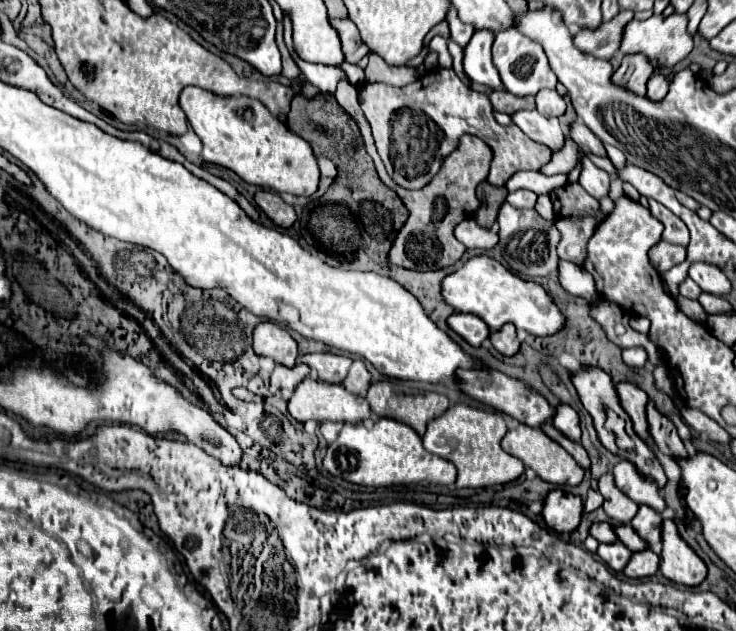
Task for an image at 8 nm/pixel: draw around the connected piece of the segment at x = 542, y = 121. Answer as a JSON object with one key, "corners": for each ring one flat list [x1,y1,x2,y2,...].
{"corners":[[521,110,513,114,513,122,535,142,557,152,565,144,565,132,559,118,543,116,537,110]]}

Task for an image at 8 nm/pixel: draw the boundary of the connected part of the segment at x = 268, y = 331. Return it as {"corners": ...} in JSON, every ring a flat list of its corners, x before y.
{"corners":[[261,322,253,330,253,350,259,356,269,356,277,364,293,366,297,358,297,342,275,322]]}

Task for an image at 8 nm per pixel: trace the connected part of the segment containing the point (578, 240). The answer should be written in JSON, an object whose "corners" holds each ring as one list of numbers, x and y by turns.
{"corners":[[559,216,555,226,561,232,561,242,557,254,561,260,569,260,577,266,583,266,587,256,587,242,595,229,595,217]]}

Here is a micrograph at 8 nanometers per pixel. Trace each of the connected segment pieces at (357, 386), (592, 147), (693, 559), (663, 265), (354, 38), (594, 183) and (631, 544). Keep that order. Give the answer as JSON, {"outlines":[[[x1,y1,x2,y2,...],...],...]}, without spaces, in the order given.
{"outlines":[[[355,360,355,362,351,364,351,370,349,370,347,378,343,380,343,386,345,386,349,392,353,392,353,394,361,394,361,396,363,396,363,394,367,392,369,384,371,384,371,374,369,374,369,370,365,368,365,362,363,362,363,360]],[[573,122,571,124,571,136,577,140,577,144,583,148,585,154,597,154,597,156,607,156,607,150,603,142,583,124,583,122]],[[663,520,661,542,661,574,667,580,683,586,699,586,707,576,707,566,695,554,695,550,679,536,673,520]],[[661,240,661,242,657,242,657,246,653,246,653,250,649,250,649,258,651,258,653,266,657,268,657,272,663,274,687,258,687,248]],[[333,20,333,26,337,26,337,32,341,34,341,42,343,42,343,50,347,56,347,62,357,64,363,56,369,56,371,50,363,44,359,30,353,22,349,20]],[[583,156,579,184,581,184,593,198,599,200,599,198,603,198,603,196,609,192,609,182,611,182,609,172,597,168,587,156]],[[617,524,613,526,617,538,631,550,631,552,639,552,639,550,645,550,645,542,635,534,635,530,629,526,629,524]]]}

